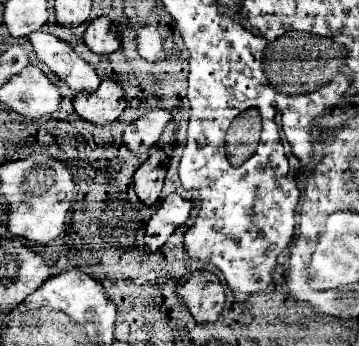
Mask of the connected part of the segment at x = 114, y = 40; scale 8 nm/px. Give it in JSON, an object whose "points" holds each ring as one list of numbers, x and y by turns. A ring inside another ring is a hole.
{"points":[[105,17,95,19,93,23,87,25,85,35,83,35,85,45,99,55,109,55,119,49,121,45,121,33,119,29]]}

